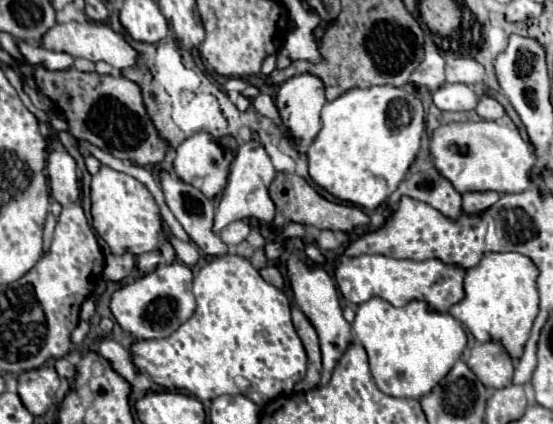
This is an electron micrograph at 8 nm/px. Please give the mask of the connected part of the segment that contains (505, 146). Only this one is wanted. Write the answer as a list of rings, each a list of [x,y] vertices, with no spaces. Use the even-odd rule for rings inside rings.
[[[481,120],[481,122],[451,122],[443,126],[463,126],[465,130],[437,130],[437,138],[431,142],[429,148],[435,158],[435,168],[451,180],[457,192],[483,192],[483,190],[495,190],[495,192],[525,192],[533,186],[533,180],[529,178],[529,172],[533,172],[533,152],[529,150],[527,142],[521,138],[517,128],[507,128],[499,126],[497,122]]]

